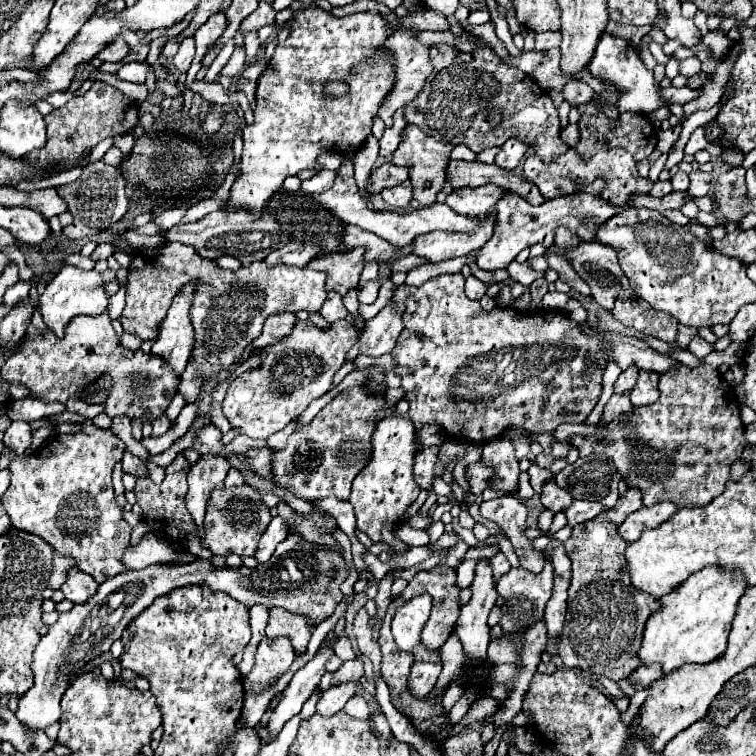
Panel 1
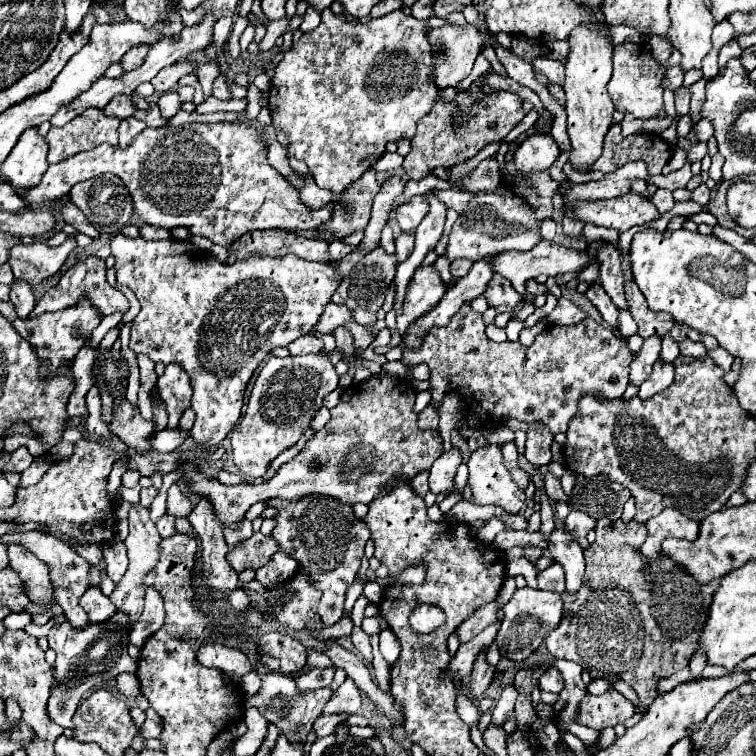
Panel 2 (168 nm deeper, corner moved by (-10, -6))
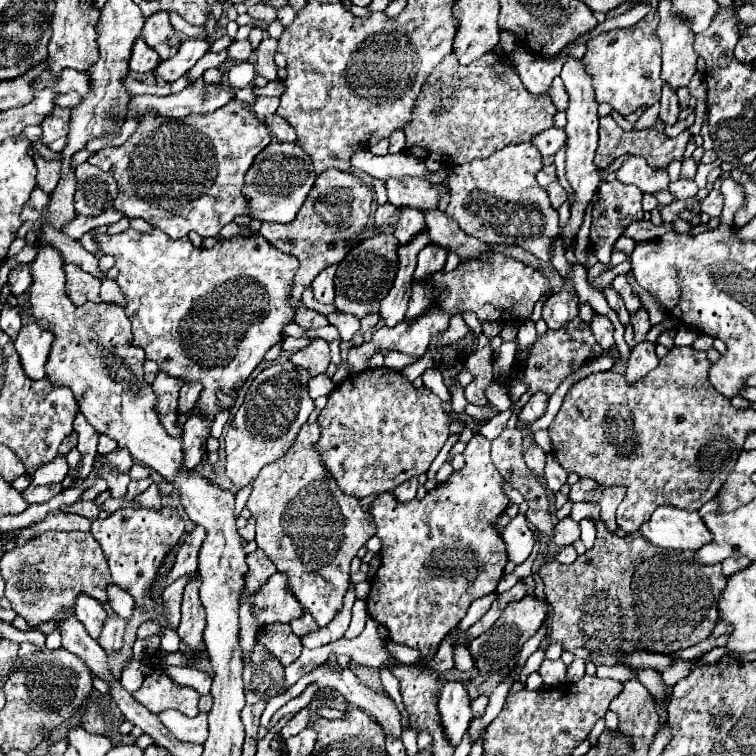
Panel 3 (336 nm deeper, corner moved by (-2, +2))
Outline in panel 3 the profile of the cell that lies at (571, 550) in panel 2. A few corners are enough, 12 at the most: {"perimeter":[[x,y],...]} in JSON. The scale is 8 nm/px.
{"perimeter":[[504,429],[492,461],[530,509],[526,519],[552,535],[548,491],[526,467],[522,433]]}

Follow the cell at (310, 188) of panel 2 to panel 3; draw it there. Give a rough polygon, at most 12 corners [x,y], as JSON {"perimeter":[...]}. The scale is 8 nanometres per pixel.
{"perimeter":[[270,143],[244,175],[250,219],[292,223],[316,173]]}

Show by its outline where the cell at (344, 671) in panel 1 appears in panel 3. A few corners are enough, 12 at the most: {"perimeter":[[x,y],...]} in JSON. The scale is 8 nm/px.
{"perimeter":[[310,707],[302,709],[292,721],[288,721],[280,735],[282,739],[300,733],[308,719]]}

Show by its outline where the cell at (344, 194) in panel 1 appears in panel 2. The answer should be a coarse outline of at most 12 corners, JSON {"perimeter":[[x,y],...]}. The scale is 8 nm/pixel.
{"perimeter":[[256,127],[144,129],[50,165],[32,207],[118,175],[144,223],[230,245],[316,229]]}

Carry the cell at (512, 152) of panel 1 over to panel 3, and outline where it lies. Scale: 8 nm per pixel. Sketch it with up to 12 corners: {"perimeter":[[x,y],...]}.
{"perimeter":[[550,127],[532,139],[540,155],[556,155],[566,143],[564,129]]}

